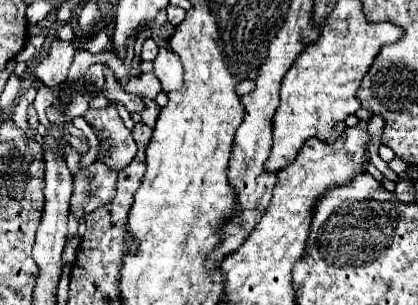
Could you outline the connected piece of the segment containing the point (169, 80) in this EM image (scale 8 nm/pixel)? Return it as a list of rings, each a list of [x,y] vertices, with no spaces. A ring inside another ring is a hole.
[[[159,49],[159,55],[155,57],[153,63],[155,63],[155,75],[159,77],[163,91],[179,89],[183,85],[183,67],[175,51]]]

